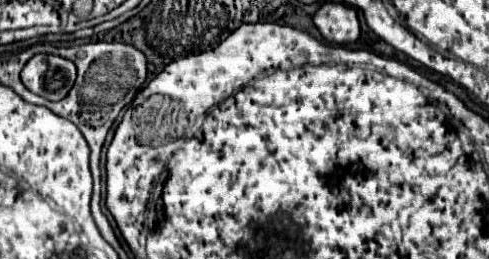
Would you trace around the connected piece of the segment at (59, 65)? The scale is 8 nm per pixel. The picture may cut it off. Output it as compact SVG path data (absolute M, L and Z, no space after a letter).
M36 54L26 62L20 80L30 92L56 102L66 98L74 86L76 66L62 56Z

